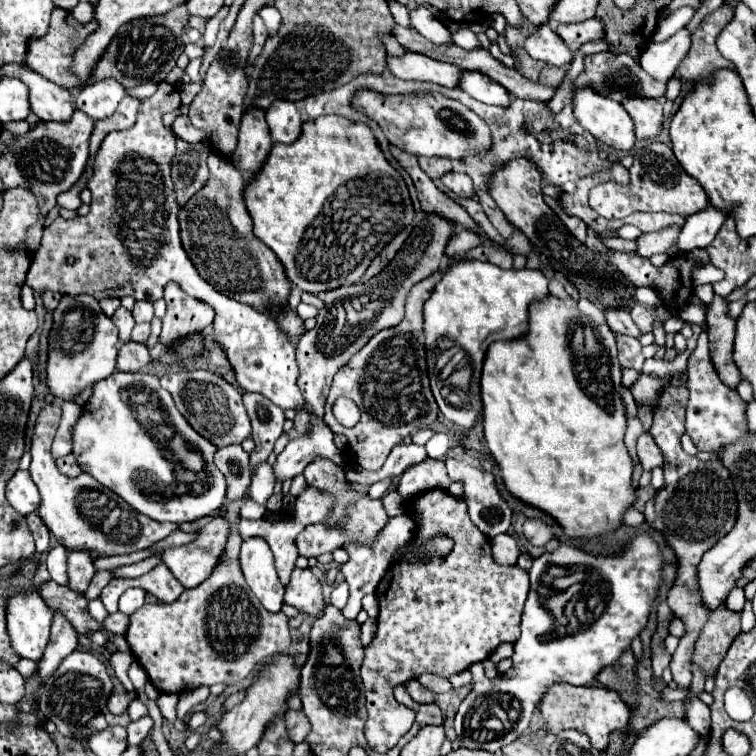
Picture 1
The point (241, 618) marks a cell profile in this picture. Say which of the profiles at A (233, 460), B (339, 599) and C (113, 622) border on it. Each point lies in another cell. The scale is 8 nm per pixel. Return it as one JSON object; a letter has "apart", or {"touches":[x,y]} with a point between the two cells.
{"A":{"touches":[239,496]},"B":"apart","C":{"touches":[127,626]}}

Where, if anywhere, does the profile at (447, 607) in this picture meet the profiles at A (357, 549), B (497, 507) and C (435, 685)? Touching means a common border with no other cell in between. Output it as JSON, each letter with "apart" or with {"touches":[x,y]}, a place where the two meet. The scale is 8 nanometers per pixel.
{"A":{"touches":[414,523]},"B":{"touches":[472,521]},"C":{"touches":[434,673]}}

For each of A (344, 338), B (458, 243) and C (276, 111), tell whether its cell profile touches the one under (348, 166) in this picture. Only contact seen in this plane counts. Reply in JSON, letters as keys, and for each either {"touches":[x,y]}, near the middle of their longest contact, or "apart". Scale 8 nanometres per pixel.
{"A":{"touches":[341,286]},"B":"apart","C":{"touches":[292,141]}}

